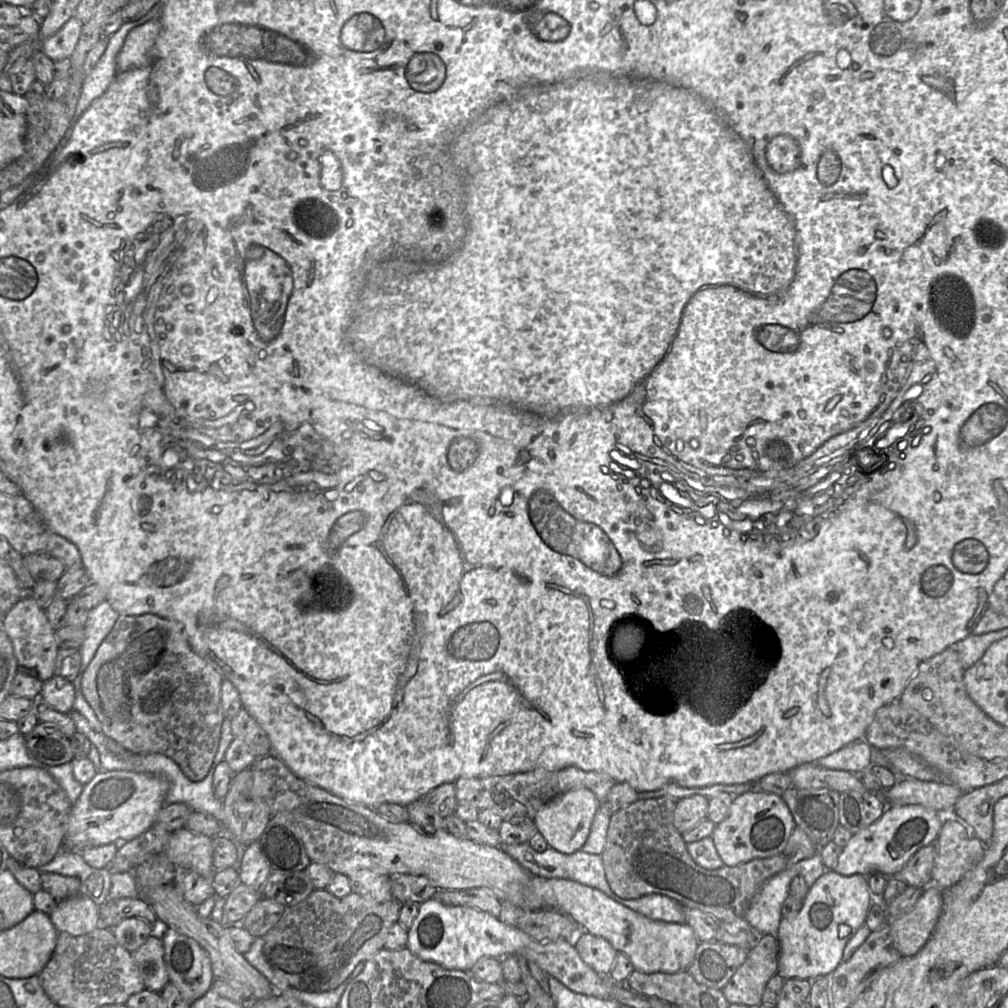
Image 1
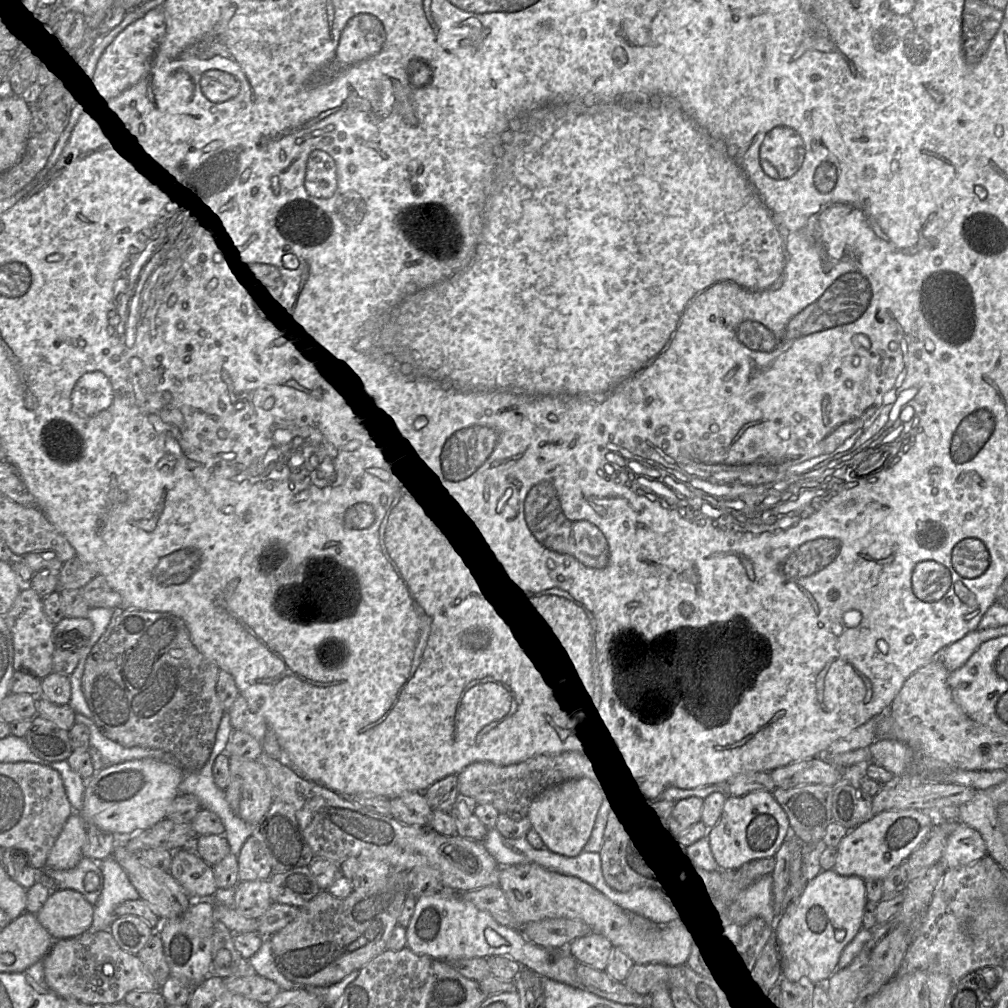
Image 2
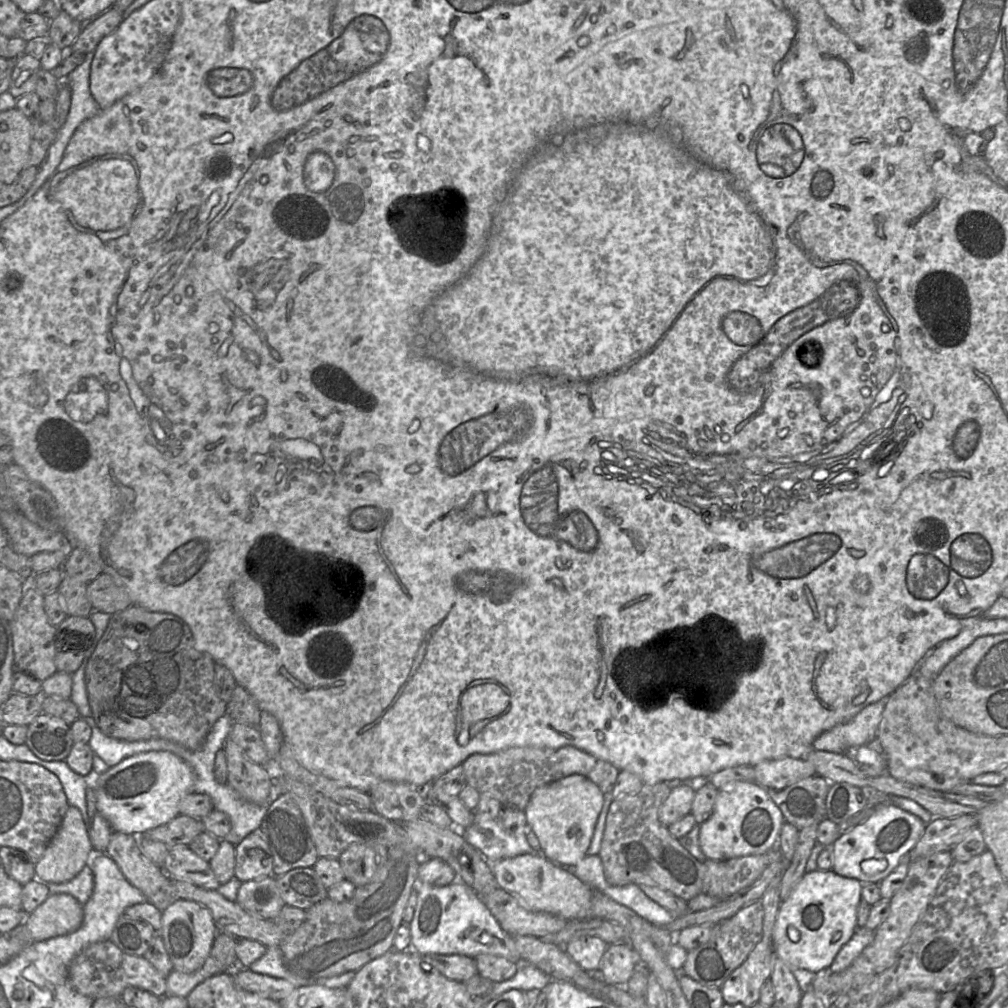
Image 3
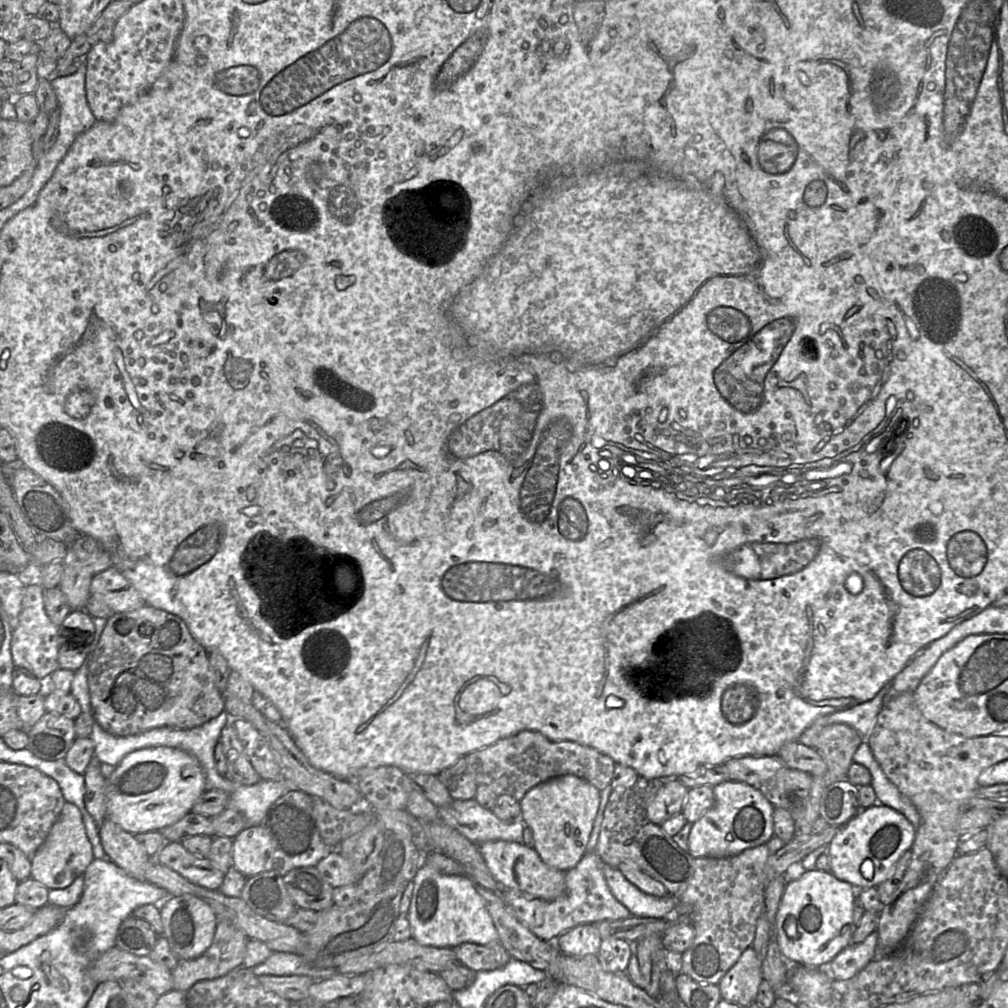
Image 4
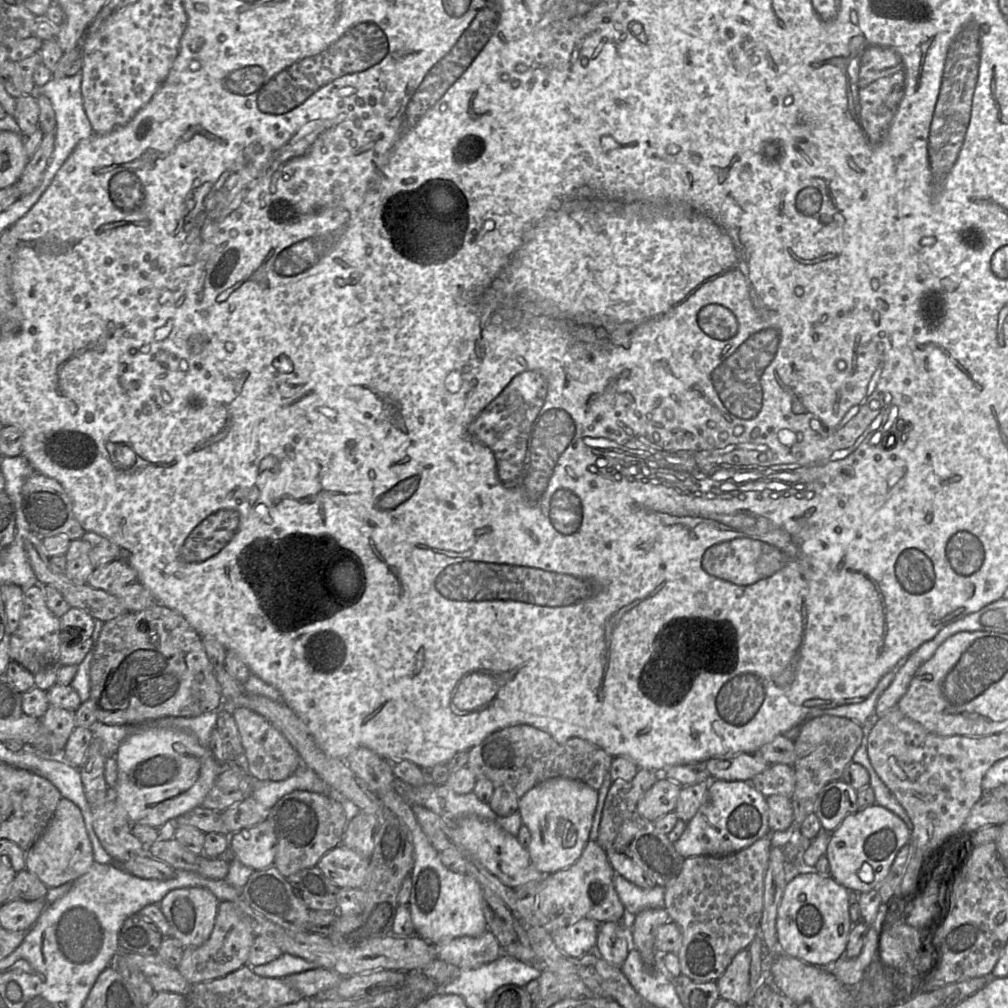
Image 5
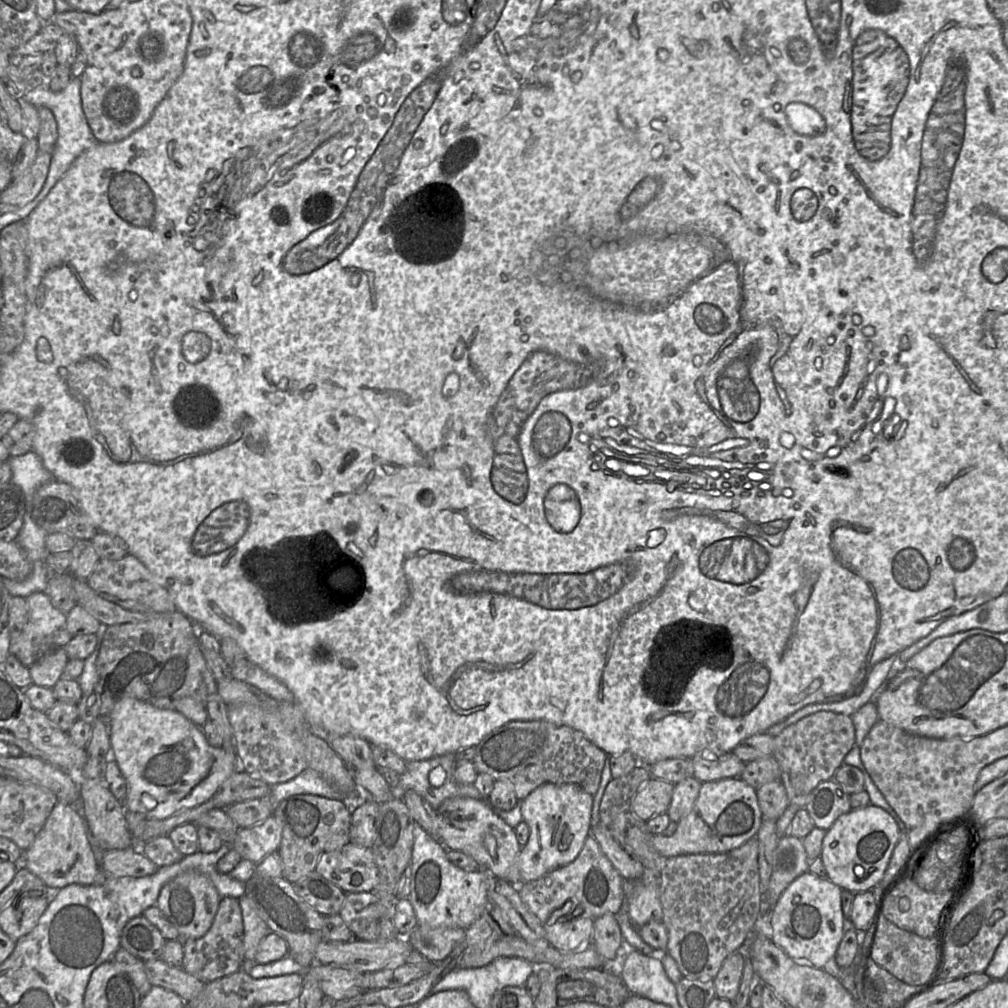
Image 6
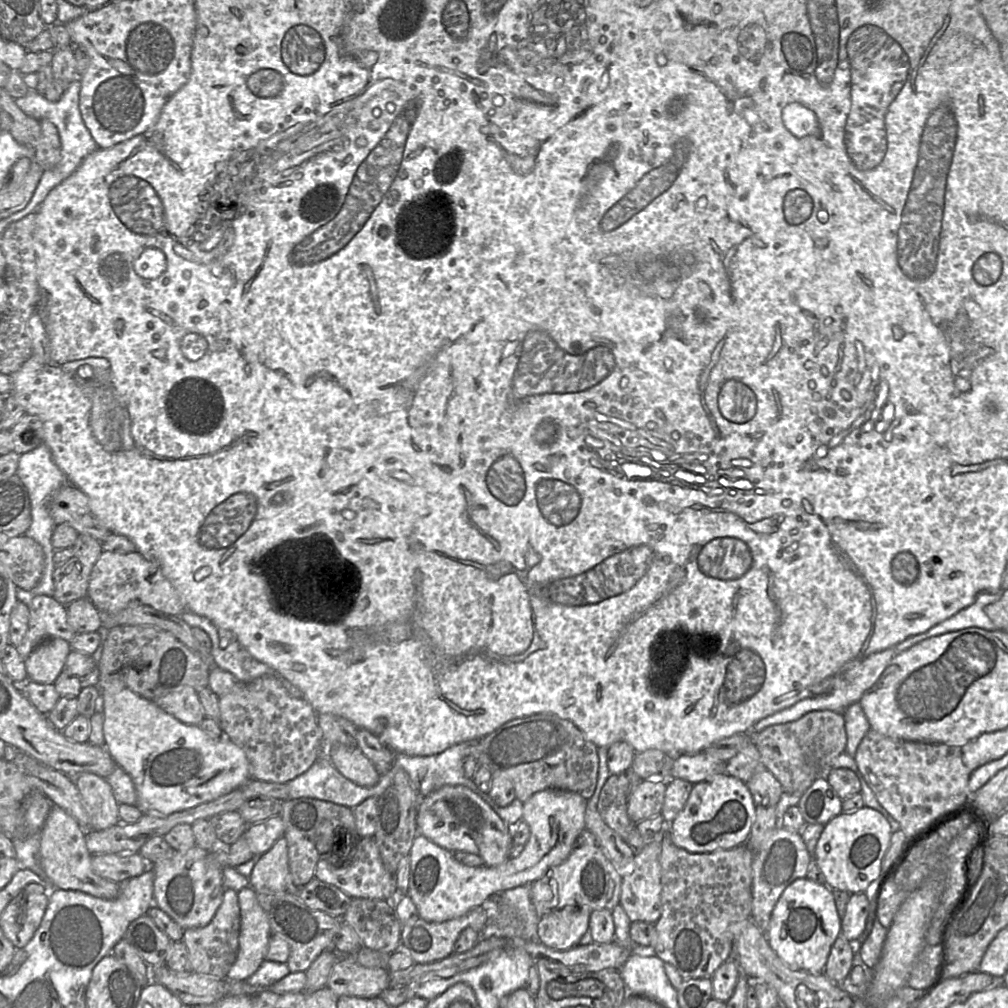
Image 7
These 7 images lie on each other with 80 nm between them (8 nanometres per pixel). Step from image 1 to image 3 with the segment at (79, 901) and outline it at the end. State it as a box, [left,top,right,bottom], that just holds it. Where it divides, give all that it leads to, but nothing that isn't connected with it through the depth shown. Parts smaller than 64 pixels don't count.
[24,894,84,941]

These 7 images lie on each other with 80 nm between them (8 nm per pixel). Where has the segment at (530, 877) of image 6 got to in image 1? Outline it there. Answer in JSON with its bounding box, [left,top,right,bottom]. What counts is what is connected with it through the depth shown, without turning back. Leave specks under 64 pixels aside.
[534,788,600,854]

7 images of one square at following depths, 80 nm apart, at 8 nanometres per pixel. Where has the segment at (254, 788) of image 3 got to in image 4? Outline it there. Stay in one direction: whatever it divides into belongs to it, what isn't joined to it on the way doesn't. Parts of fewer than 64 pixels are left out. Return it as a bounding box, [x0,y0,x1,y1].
[220,722,262,785]

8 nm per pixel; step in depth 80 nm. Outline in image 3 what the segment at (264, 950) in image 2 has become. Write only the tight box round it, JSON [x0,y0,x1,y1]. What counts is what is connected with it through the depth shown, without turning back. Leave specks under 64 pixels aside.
[248,946,322,987]

